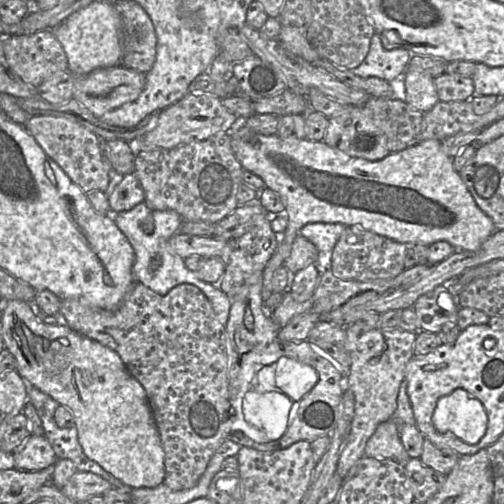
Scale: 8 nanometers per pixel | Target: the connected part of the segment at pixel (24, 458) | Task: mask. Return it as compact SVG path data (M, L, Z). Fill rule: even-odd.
M31 434L13 451L15 468L23 471L38 471L54 465L57 457L46 436Z

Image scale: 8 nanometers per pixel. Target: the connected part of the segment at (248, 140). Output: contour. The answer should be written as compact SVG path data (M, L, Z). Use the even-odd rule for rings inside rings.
M239 118L236 122L236 129L232 129L227 132L231 136L231 147L235 154L235 157L240 162L244 170L248 170L260 178L263 179L266 188L269 188L276 192L285 207L285 215L287 217L288 226L284 233L279 238L279 245L272 255L269 262L266 264L263 272L262 272L262 297L264 300L264 304L266 305L267 298L274 293L272 291L272 278L274 272L282 267L284 261L290 256L293 242L296 237L300 235L301 228L308 223L340 223L345 226L358 226L365 230L369 230L378 235L387 237L394 241L412 245L412 244L424 244L430 246L432 243L437 241L447 241L450 243L455 250L460 251L474 251L480 248L480 246L496 231L494 223L492 219L486 215L476 204L473 196L469 192L465 183L463 182L459 172L457 172L452 163L451 157L449 157L443 150L442 141L436 139L429 139L421 141L413 146L410 146L404 150L390 153L386 157L377 161L369 161L364 158L359 157L351 157L336 148L332 148L328 146L323 140L322 141L314 141L309 140L307 138L297 139L297 138L282 138L277 134L274 135L262 135L258 134L252 129L249 129L245 126L245 121L247 119Z

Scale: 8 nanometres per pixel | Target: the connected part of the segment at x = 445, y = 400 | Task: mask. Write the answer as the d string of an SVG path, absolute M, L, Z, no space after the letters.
M462 388L441 397L432 422L440 433L452 433L468 444L478 443L486 433L488 416L483 404Z

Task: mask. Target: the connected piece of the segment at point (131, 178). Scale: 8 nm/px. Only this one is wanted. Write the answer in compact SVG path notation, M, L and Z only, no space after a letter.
M134 173L114 176L114 183L106 193L112 214L128 211L145 201L144 190Z

